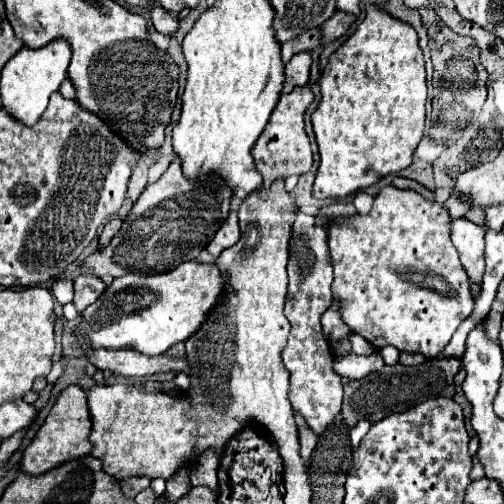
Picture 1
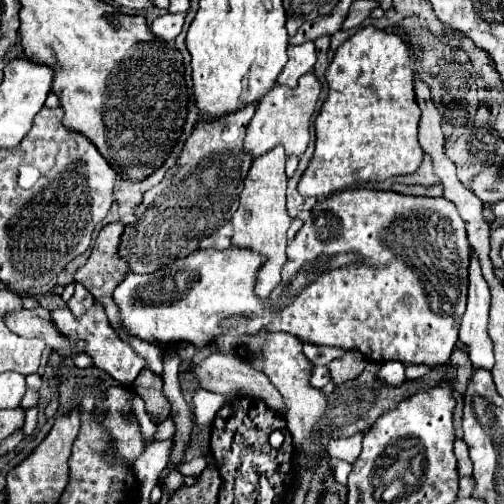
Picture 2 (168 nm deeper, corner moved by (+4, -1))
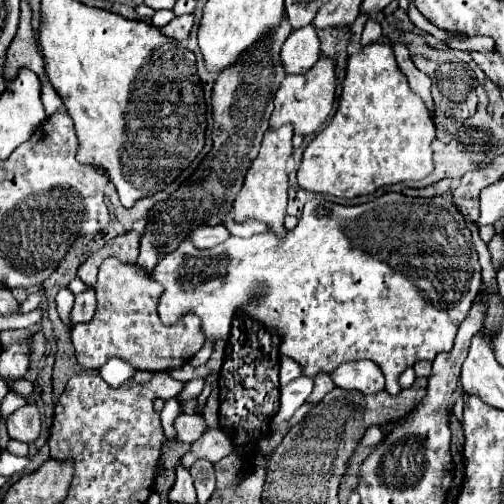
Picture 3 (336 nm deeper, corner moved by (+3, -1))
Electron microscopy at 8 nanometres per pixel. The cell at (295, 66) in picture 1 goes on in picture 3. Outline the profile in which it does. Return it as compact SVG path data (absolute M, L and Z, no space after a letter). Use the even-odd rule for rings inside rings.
M313 26L291 32L281 48L281 62L285 74L307 74L309 68L319 60L319 56L319 38Z

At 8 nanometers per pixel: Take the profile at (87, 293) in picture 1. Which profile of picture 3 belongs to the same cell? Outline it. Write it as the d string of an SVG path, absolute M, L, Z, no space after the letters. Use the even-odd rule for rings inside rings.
M89 288L75 296L75 306L71 310L71 322L73 324L89 322L89 318L93 318L93 314L95 314L95 290Z

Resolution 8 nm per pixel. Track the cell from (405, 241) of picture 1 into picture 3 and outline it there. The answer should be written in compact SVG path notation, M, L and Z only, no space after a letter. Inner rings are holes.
M385 192L383 196L365 202L365 204L357 204L357 206L341 206L341 204L333 204L327 200L311 200L305 204L305 210L299 218L299 224L287 234L285 242L279 246L277 244L277 236L265 232L265 234L255 234L251 238L229 238L223 244L215 246L215 248L205 248L199 250L191 244L191 240L185 240L177 246L177 250L173 250L171 254L167 254L159 266L149 274L149 278L153 278L155 282L159 282L163 286L163 294L159 298L159 306L157 306L157 314L161 318L163 324L173 326L177 324L185 314L193 312L199 316L201 320L201 330L205 334L205 344L203 348L191 358L191 366L203 366L209 356L213 354L213 348L217 344L217 340L227 340L231 334L231 326L233 326L233 318L237 314L241 314L243 318L249 320L257 320L261 322L271 334L277 334L281 338L281 354L289 356L293 360L297 360L303 370L305 376L315 376L317 372L333 372L339 364L343 362L359 362L359 360L373 360L381 366L385 378L387 378L387 392L389 394L399 394L399 382L397 376L405 370L411 368L415 362L419 360L433 360L439 352L449 352L453 348L457 330L461 326L461 322L465 320L469 308L473 306L477 294L479 294L479 286L481 286L481 266L477 262L477 252L473 248L471 242L471 232L467 228L467 222L463 218L463 214L457 210L457 206L453 204L453 200L449 196L435 196L435 198L411 198L405 194L397 194L397 192Z

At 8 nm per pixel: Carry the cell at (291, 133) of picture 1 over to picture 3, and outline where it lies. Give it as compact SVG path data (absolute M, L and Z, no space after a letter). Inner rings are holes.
M319 58L317 64L303 76L287 76L277 94L275 94L275 110L269 118L269 128L277 130L285 124L293 124L297 136L307 136L315 132L325 118L329 116L335 100L335 62L329 58Z

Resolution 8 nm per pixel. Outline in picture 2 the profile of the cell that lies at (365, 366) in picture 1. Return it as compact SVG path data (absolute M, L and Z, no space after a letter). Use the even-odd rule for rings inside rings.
M314 366L312 370L312 376L310 376L310 386L318 386L322 388L324 384L330 382L330 372L326 366Z

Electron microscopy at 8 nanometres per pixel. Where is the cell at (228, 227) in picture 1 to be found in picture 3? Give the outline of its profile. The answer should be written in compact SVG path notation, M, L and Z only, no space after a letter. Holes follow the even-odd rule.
M223 224L203 226L203 228L193 230L193 234L189 234L189 238L191 238L195 248L213 248L213 246L225 242L229 236L231 234L229 234L229 230Z

